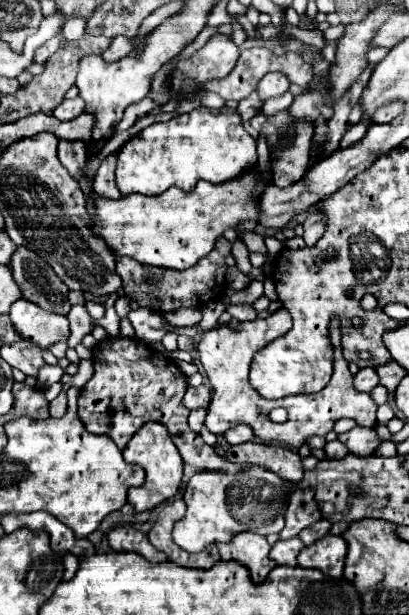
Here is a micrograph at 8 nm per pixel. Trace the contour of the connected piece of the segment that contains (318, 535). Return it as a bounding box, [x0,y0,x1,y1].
[298,519,330,545]

